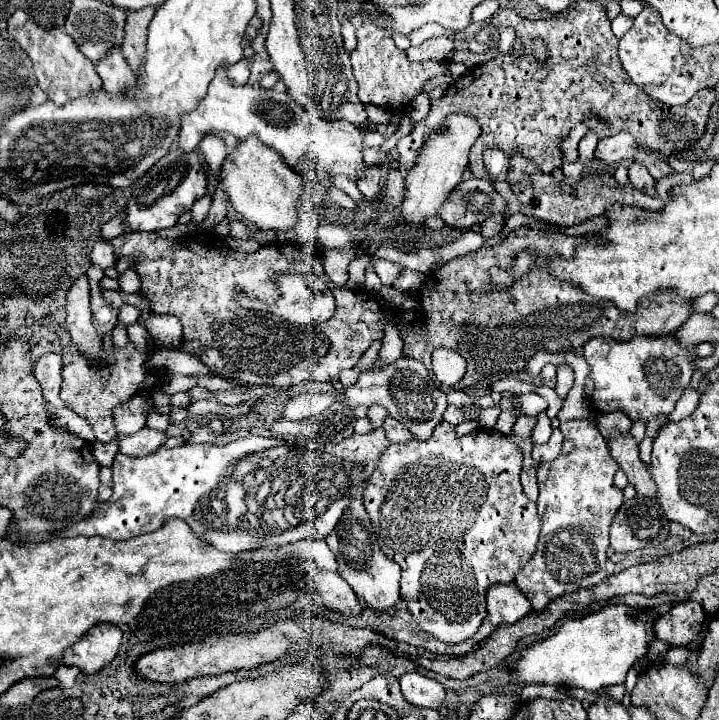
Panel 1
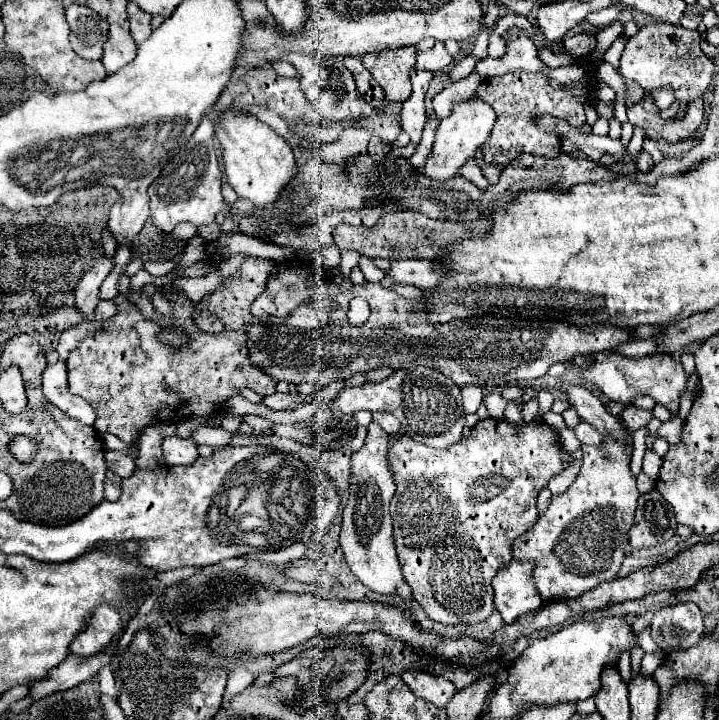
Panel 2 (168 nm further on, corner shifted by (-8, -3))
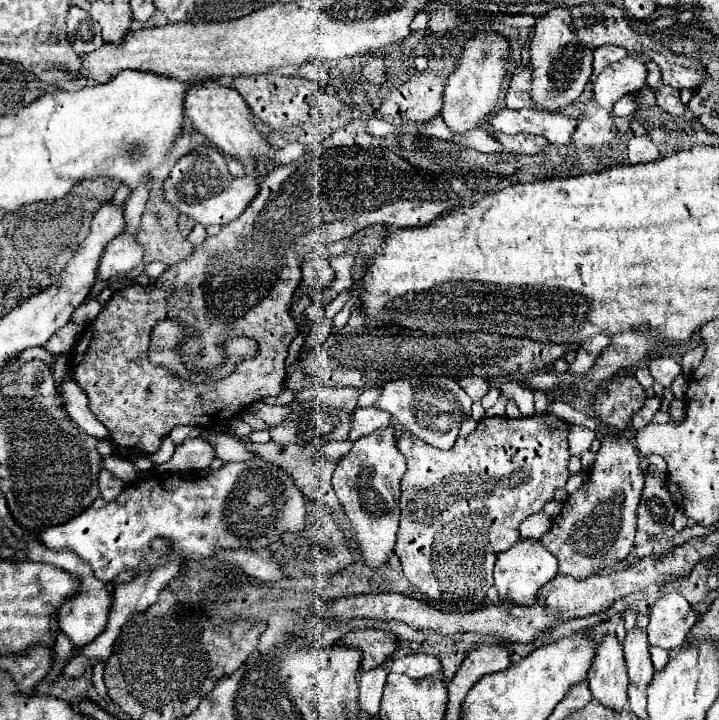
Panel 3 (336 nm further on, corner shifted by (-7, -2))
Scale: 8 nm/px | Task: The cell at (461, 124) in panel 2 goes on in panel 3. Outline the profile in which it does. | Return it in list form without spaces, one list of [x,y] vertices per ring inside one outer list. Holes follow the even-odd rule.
[[[487,33],[473,37],[461,55],[459,67],[447,77],[445,93],[443,93],[443,119],[453,133],[467,133],[477,129],[487,117],[493,113],[499,93],[501,93],[501,79],[507,71],[507,55],[509,43],[499,33]]]

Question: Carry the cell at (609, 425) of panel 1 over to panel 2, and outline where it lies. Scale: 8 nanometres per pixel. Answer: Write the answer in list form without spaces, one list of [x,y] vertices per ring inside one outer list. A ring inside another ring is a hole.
[[[628,406],[622,412],[622,420],[626,422],[628,428],[642,428],[642,426],[646,426],[652,420],[652,412],[636,408],[636,406]]]

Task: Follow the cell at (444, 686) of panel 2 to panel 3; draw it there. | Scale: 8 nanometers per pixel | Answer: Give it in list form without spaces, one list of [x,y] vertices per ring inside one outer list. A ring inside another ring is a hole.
[[[409,655],[409,657],[399,657],[391,661],[391,671],[393,673],[405,673],[411,679],[425,679],[425,677],[437,677],[445,681],[441,661],[431,657],[431,655]]]

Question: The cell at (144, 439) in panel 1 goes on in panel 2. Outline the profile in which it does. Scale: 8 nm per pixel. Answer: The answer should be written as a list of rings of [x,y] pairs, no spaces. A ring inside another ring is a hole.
[[[170,436],[162,442],[162,450],[168,466],[188,466],[198,458],[198,444],[192,438]]]

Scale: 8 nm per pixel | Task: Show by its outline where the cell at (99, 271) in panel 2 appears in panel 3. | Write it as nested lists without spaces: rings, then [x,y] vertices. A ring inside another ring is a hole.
[[[115,237],[105,245],[105,251],[99,259],[97,279],[107,281],[111,275],[125,275],[137,267],[143,259],[143,249],[133,237]]]

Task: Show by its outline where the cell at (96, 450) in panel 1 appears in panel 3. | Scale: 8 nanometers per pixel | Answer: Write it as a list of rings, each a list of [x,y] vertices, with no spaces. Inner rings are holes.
[[[105,455],[103,467],[107,471],[111,471],[113,475],[117,475],[119,479],[123,479],[125,485],[131,485],[131,483],[137,481],[137,469],[133,467],[133,463],[129,459],[123,459],[123,457],[117,457],[117,455]]]

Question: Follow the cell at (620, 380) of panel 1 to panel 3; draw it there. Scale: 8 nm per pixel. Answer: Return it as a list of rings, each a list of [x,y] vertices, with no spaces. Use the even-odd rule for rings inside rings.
[[[661,355],[661,357],[650,357],[648,370],[663,387],[671,387],[671,383],[675,381],[675,377],[681,373],[681,365],[669,357],[669,355]]]

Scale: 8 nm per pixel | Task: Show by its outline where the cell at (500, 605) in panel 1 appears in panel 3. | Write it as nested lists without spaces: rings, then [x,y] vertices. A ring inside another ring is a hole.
[[[519,539],[511,549],[499,553],[493,569],[495,587],[499,591],[501,601],[513,605],[535,605],[539,589],[547,585],[555,577],[555,573],[557,573],[555,557],[535,539]]]

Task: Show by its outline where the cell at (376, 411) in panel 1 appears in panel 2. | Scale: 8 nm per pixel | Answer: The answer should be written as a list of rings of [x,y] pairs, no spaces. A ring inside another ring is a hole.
[[[378,424],[368,426],[368,436],[364,446],[350,456],[352,476],[348,502],[342,512],[342,528],[340,528],[340,548],[346,556],[350,570],[358,576],[358,580],[378,594],[394,594],[396,586],[404,582],[400,572],[400,564],[396,558],[394,536],[392,536],[392,516],[390,516],[390,500],[396,492],[392,468],[388,464],[388,434],[378,428]]]

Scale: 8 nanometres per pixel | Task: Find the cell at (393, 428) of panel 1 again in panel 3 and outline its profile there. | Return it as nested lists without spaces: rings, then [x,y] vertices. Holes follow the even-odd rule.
[[[375,407],[355,409],[353,417],[355,417],[355,421],[353,421],[353,429],[349,433],[351,441],[357,441],[363,435],[371,435],[377,429],[391,425],[391,415],[387,415],[387,411],[375,409]]]

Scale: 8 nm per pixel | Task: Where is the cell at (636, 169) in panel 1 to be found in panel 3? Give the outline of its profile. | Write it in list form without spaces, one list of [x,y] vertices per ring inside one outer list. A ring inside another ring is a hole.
[[[633,137],[627,143],[627,155],[629,155],[629,161],[633,165],[649,163],[649,161],[659,159],[659,151],[657,151],[655,143],[649,137]]]

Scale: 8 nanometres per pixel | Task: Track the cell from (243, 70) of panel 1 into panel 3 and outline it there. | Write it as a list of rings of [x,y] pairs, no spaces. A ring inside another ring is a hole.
[[[203,143],[199,147],[195,147],[193,151],[189,151],[187,155],[183,155],[175,167],[171,169],[169,177],[163,183],[163,199],[175,207],[179,213],[185,213],[189,219],[193,219],[195,223],[201,225],[227,225],[229,221],[237,219],[243,209],[247,207],[247,203],[257,195],[257,183],[255,179],[259,175],[263,175],[265,171],[255,171],[247,177],[241,179],[233,179],[227,171],[227,163],[223,159],[223,155]]]

